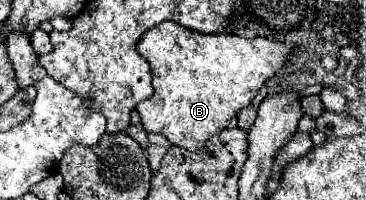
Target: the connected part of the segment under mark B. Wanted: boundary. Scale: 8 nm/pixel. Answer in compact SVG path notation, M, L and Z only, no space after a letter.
M174 22L150 28L138 42L138 52L150 62L154 86L154 96L136 106L144 130L162 134L174 146L190 152L202 150L206 140L224 130L270 78L284 72L286 58L294 48L264 37L248 40L230 32L196 34Z

